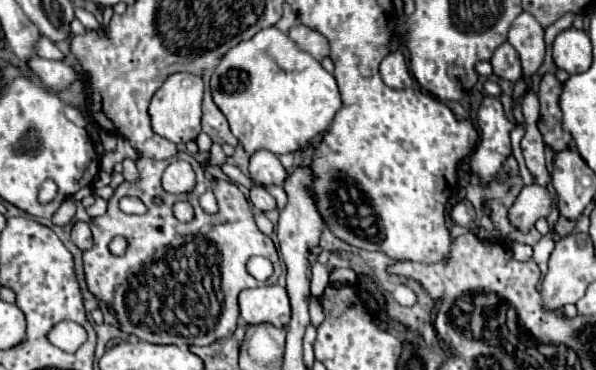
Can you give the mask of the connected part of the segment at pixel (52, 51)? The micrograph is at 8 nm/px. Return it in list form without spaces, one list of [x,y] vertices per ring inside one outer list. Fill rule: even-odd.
[[[41,37],[37,43],[35,43],[35,53],[39,57],[45,57],[45,59],[63,59],[63,53],[47,39],[47,37]]]

